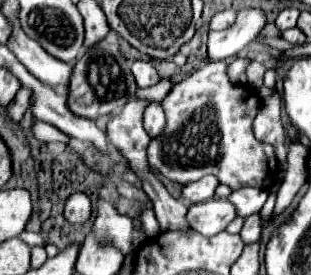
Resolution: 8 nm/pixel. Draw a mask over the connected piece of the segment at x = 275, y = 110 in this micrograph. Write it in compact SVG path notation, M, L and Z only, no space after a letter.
M275 92L271 98L265 98L261 112L253 122L253 132L257 140L271 144L275 148L277 160L283 168L287 161L287 144L285 144L285 129L279 120L279 108L281 108L279 92Z

